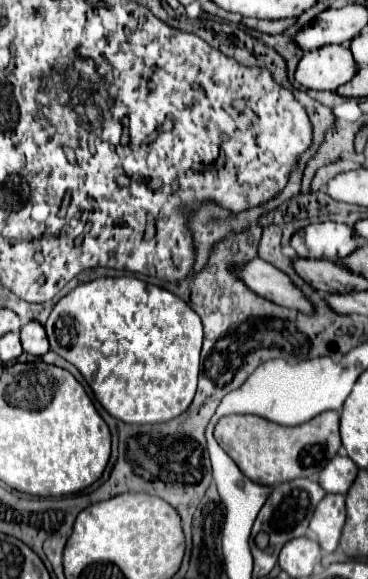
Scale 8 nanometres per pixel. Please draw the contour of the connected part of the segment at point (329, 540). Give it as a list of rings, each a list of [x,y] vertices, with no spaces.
[[[326,494],[324,500],[316,506],[316,512],[310,520],[310,532],[318,540],[324,554],[334,552],[338,548],[344,520],[346,520],[344,496],[342,494]]]

